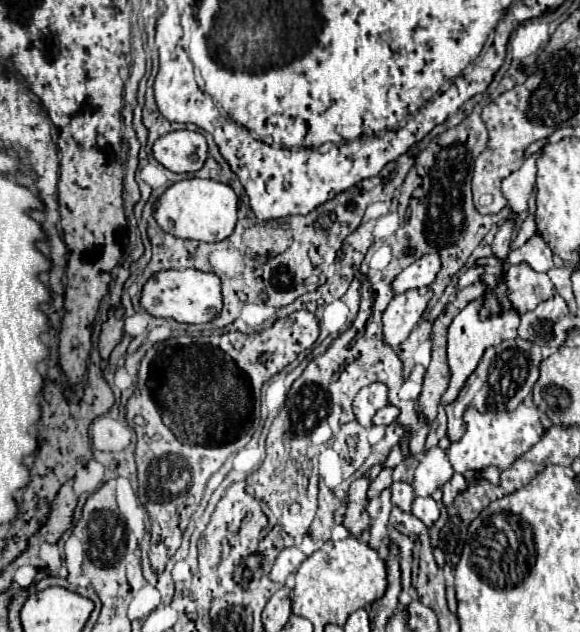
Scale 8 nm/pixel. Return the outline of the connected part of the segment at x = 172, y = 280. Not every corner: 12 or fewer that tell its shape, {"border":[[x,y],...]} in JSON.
{"border":[[160,271],[142,289],[154,317],[202,325],[222,311],[214,273]]}

